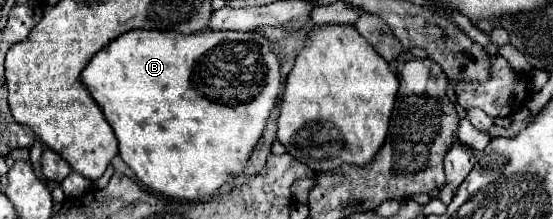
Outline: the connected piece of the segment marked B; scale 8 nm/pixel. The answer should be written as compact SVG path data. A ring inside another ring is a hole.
M133 29L129 33L119 35L115 41L111 41L103 51L99 51L83 69L81 77L87 89L91 91L91 97L97 101L101 107L103 115L107 117L107 123L115 131L115 137L119 141L119 155L121 159L135 171L137 179L149 187L155 193L167 195L180 201L207 201L211 199L225 183L233 183L243 169L249 163L251 153L255 151L267 119L273 111L273 107L279 103L279 91L281 91L281 75L279 75L281 59L275 53L275 45L261 33L249 31L249 33L239 33L239 31L201 31L201 33L175 33L175 31L147 31L147 29Z

